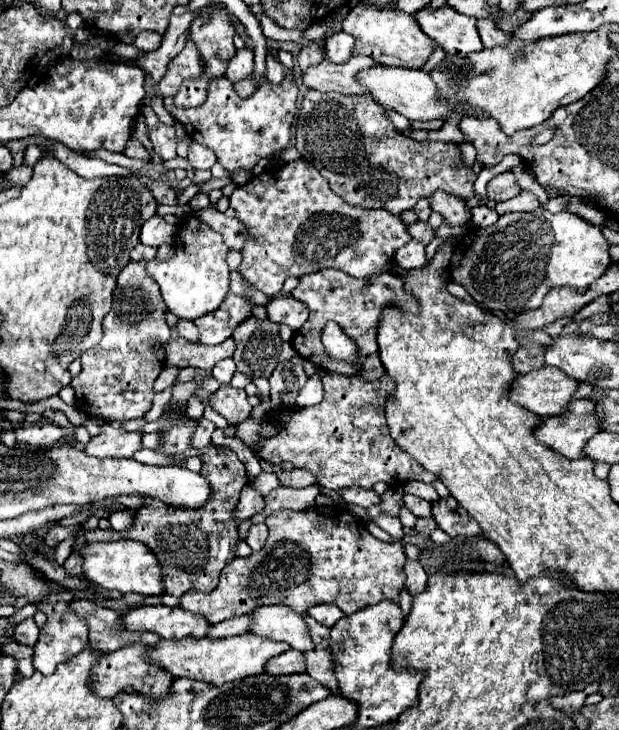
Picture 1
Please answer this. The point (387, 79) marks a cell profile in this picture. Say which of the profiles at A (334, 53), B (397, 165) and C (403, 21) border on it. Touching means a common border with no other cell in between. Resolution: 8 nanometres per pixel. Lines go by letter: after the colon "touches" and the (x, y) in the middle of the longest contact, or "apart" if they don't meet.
A: apart
B: touches (377, 102)
C: touches (398, 66)

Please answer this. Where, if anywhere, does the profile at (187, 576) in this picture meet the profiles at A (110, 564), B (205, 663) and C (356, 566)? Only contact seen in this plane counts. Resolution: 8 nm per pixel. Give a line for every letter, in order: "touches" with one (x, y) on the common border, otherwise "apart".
A: touches (145, 546)
B: apart
C: touches (213, 587)

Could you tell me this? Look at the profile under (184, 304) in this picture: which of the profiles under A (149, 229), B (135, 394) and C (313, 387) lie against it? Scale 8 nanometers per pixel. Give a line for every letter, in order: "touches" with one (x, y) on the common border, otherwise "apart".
A: touches (176, 234)
B: touches (156, 285)
C: apart

